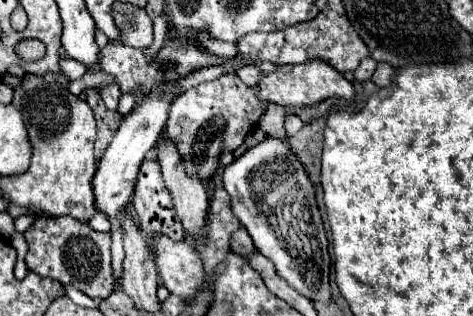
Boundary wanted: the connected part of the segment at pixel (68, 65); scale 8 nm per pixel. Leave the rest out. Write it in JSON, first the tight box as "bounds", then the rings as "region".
{"bounds":[60,59,86,79],"region":[[[60,59],[60,69],[68,75],[68,79],[76,79],[76,77],[82,77],[86,73],[86,69],[82,71],[82,65],[74,63],[72,59]]]}

